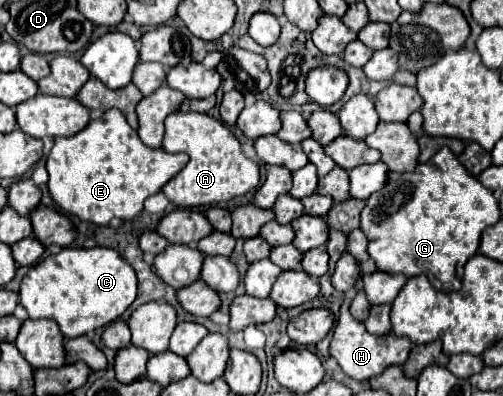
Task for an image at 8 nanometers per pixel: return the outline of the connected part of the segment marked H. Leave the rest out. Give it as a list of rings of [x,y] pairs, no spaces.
[[[346,300],[340,308],[340,318],[337,320],[332,342],[330,342],[330,356],[336,358],[336,362],[344,370],[344,374],[354,380],[370,380],[372,376],[380,374],[388,366],[404,366],[404,362],[410,356],[412,342],[408,338],[398,338],[398,336],[396,338],[394,336],[378,338],[378,336],[366,332],[364,324],[354,320],[352,314],[348,312],[348,306],[350,306],[350,302]]]

